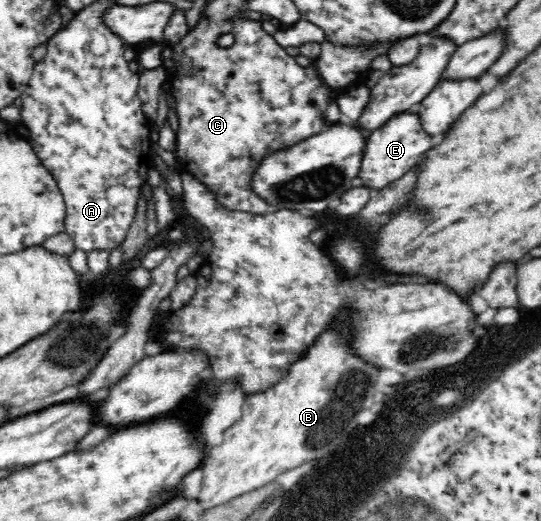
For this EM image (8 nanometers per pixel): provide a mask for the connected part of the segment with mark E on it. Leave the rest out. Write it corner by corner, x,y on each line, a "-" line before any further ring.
405,111
393,115
387,122
366,135
359,177
361,177
363,185
369,187
369,190
379,190
383,186
391,184
391,181
399,180
405,172
409,172
413,166
419,164
419,160
423,158
423,154
427,150
433,148
431,136
427,136
419,115
413,112

